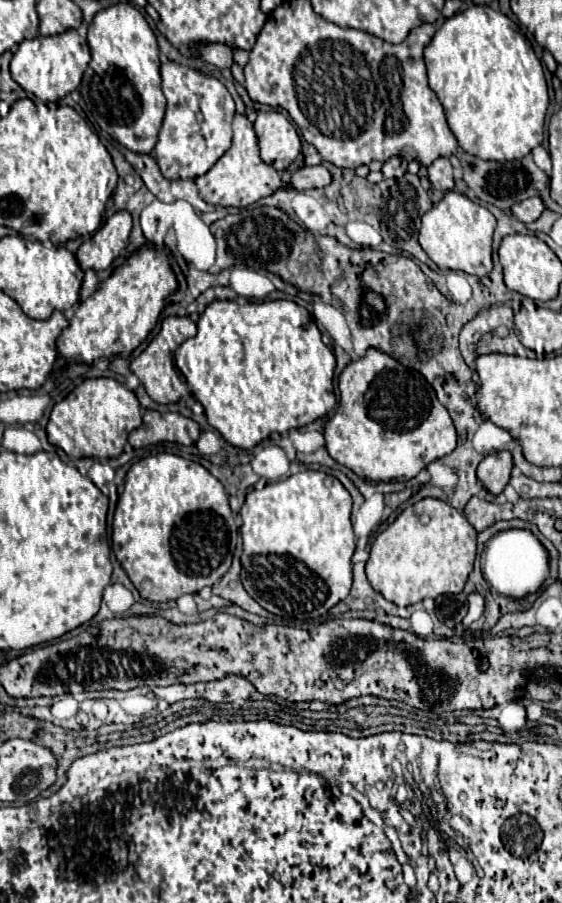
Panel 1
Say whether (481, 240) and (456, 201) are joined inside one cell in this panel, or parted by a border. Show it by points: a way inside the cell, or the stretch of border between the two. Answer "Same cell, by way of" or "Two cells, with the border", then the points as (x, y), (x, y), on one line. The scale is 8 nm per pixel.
Same cell, by way of (468, 235)

